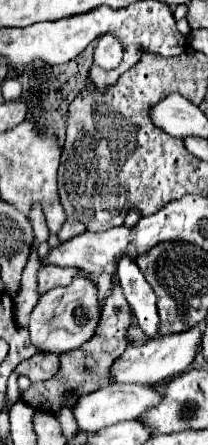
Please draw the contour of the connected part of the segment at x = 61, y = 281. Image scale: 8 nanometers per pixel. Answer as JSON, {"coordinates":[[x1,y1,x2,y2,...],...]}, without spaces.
{"coordinates":[[43,265,43,269,39,269,39,273,37,273,37,289,39,289,39,295,47,293,47,291,53,289,53,287,65,287,65,285,69,285,71,279,73,279,77,273,93,279,93,275,87,275,87,273,79,271,79,269]]}

